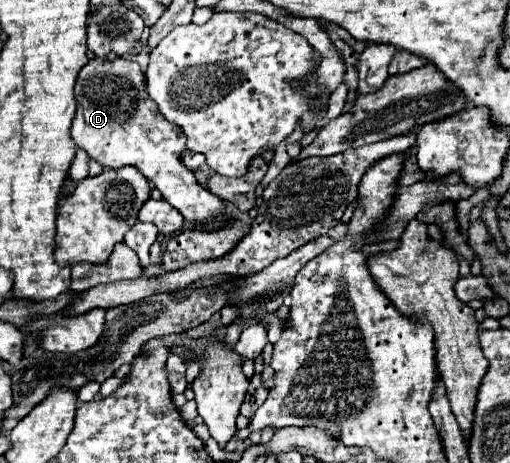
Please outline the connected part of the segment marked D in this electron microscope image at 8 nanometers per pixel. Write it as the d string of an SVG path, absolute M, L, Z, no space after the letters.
M94 58L90 60L78 74L76 80L76 118L72 122L72 138L78 148L86 150L88 156L96 162L100 162L106 168L122 168L122 166L134 166L146 180L152 180L156 188L162 192L164 200L170 202L188 222L206 222L214 216L218 216L224 210L224 200L216 198L212 192L204 190L194 172L190 172L182 160L180 154L186 148L186 138L176 126L168 124L168 120L158 112L156 102L148 96L142 70L136 62L126 58Z

